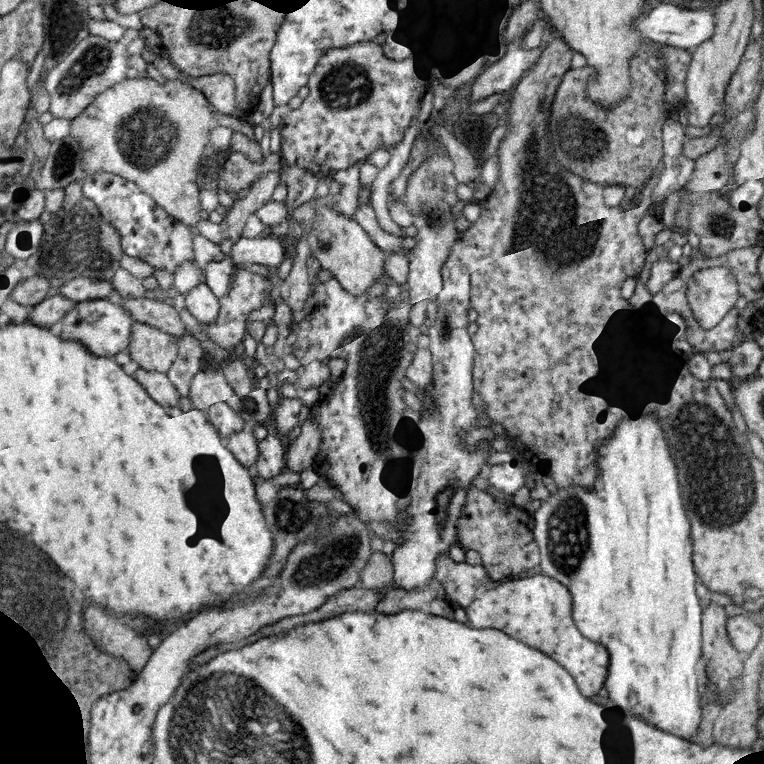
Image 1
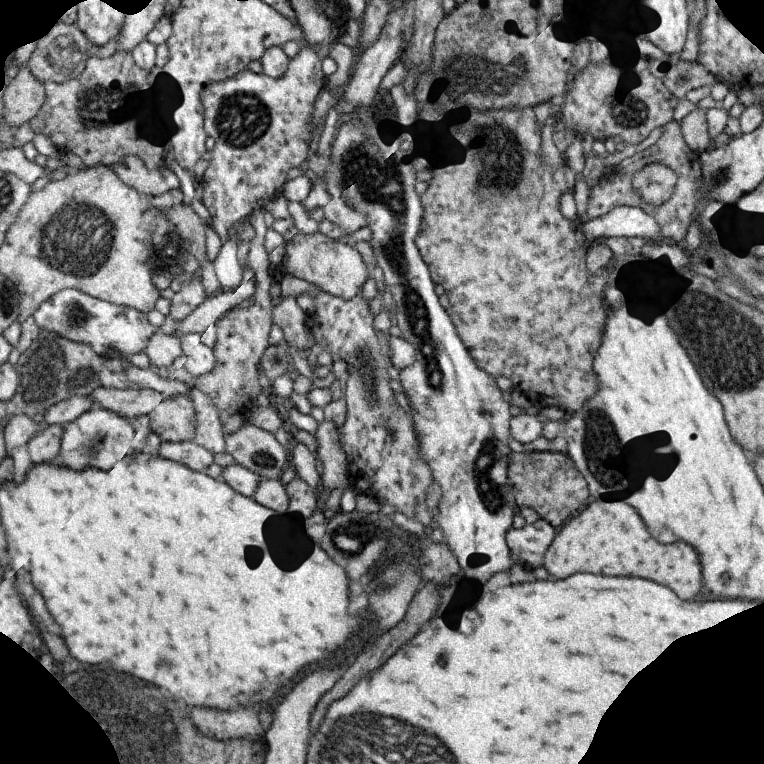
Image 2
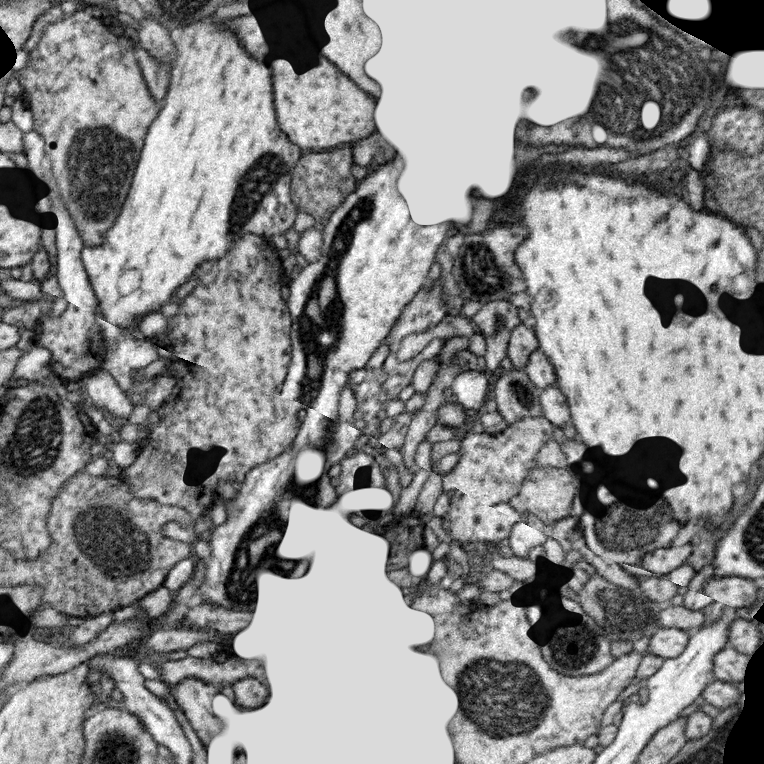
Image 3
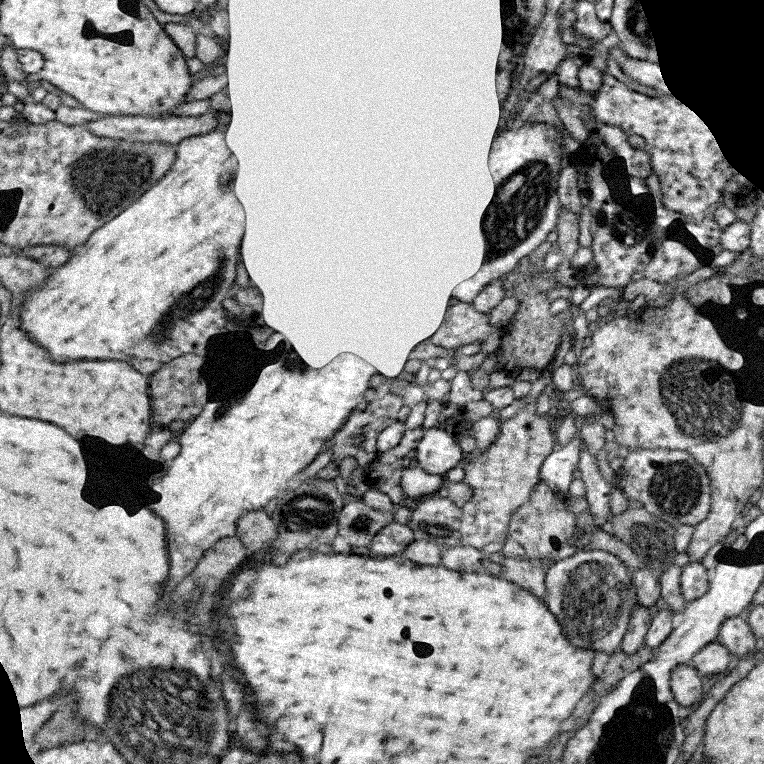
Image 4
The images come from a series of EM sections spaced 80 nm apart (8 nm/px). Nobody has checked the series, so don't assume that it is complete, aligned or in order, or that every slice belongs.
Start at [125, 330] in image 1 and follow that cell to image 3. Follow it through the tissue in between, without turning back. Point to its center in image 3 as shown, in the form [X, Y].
[620, 525]

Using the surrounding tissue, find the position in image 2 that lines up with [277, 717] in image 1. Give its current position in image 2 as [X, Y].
[406, 734]

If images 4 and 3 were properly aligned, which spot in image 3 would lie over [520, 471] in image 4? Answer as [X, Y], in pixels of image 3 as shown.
[490, 486]

